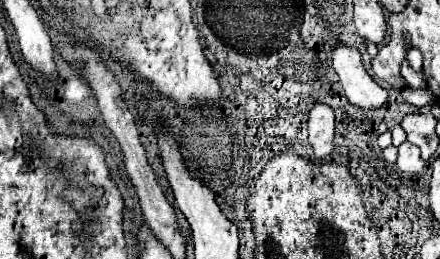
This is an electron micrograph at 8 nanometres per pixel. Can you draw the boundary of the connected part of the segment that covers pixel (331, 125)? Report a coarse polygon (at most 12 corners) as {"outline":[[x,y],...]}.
{"outline":[[327,104],[309,112],[309,141],[315,158],[333,150],[335,112]]}

